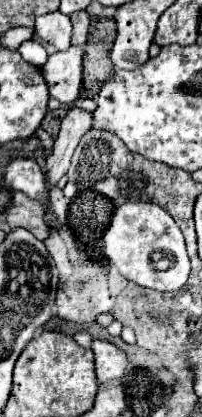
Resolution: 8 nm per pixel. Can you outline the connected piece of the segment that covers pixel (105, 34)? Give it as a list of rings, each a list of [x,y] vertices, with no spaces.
[[[92,16],[90,34],[84,46],[84,94],[82,98],[94,98],[100,86],[110,78],[114,66],[110,62],[110,50],[116,38],[116,20]]]

